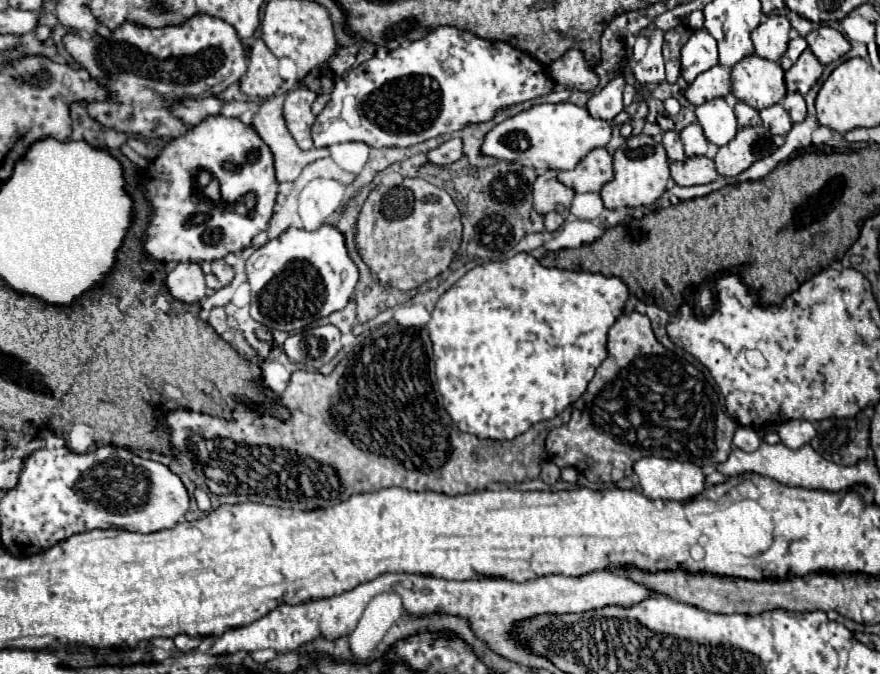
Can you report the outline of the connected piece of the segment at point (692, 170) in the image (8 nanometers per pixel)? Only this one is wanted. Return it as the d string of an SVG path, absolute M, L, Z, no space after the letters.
M705 156L687 158L683 162L671 164L671 178L679 186L695 186L695 184L709 184L719 178L715 172L715 162Z

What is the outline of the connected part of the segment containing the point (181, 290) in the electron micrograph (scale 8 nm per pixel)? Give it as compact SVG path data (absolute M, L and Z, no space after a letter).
M183 262L183 264L173 266L165 282L167 282L169 294L185 304L203 302L203 298L207 296L205 274L201 266L195 262Z

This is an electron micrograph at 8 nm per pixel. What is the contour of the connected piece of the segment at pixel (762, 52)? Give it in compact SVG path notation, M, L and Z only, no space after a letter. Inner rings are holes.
M769 16L767 22L759 24L751 34L755 54L767 60L781 60L789 44L791 22L785 16Z

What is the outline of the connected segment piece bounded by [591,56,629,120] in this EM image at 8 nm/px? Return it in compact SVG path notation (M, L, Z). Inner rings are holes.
M629 56L621 60L617 66L615 76L607 82L603 90L591 96L591 116L593 118L603 118L603 120L613 120L625 106L623 106L623 88L625 88L625 70L627 70Z

